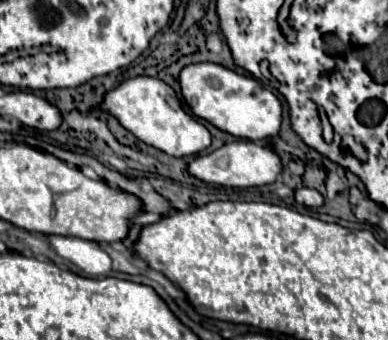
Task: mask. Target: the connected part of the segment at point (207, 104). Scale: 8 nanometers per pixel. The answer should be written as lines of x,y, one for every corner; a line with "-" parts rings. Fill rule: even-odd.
200,62
200,64
184,66
180,70
178,82
180,82
182,96
190,106
192,114
210,122
222,132
246,140
264,140
276,136
280,130
280,122
282,122
280,100
268,88
258,84
258,80
254,80
252,76
236,74
220,64

